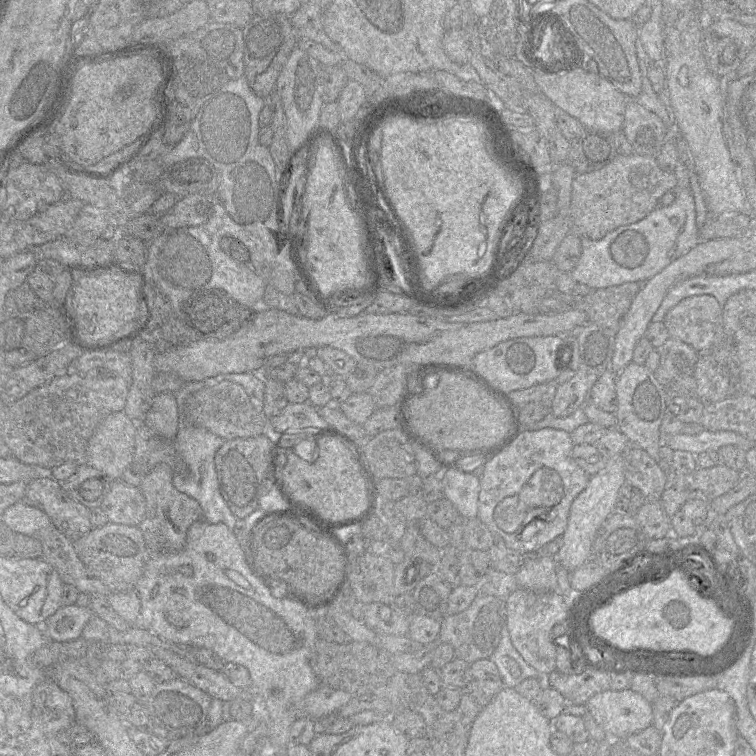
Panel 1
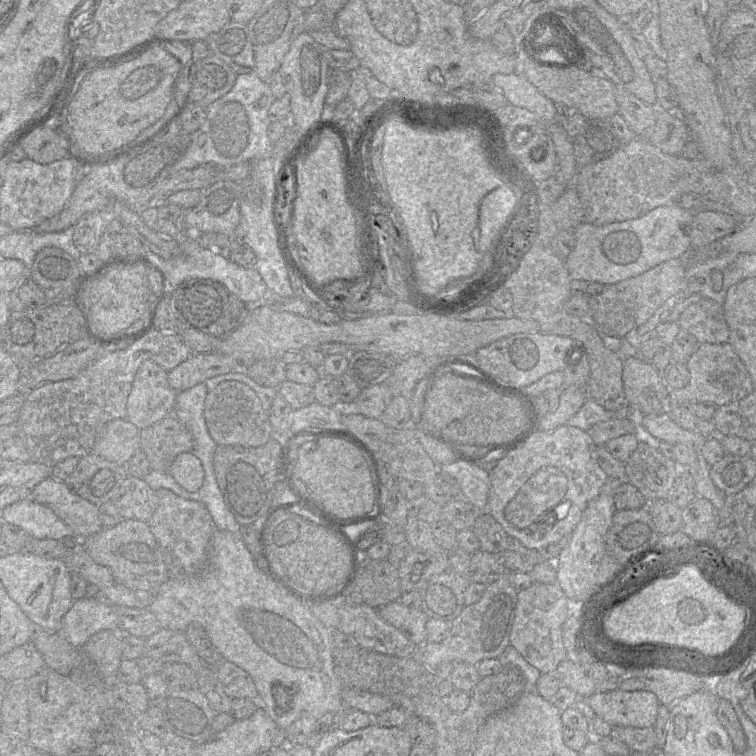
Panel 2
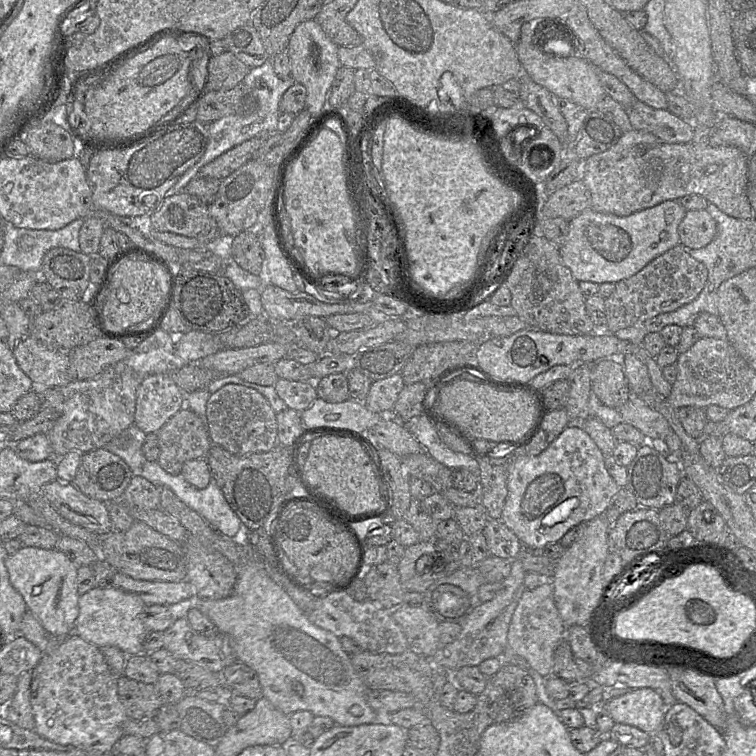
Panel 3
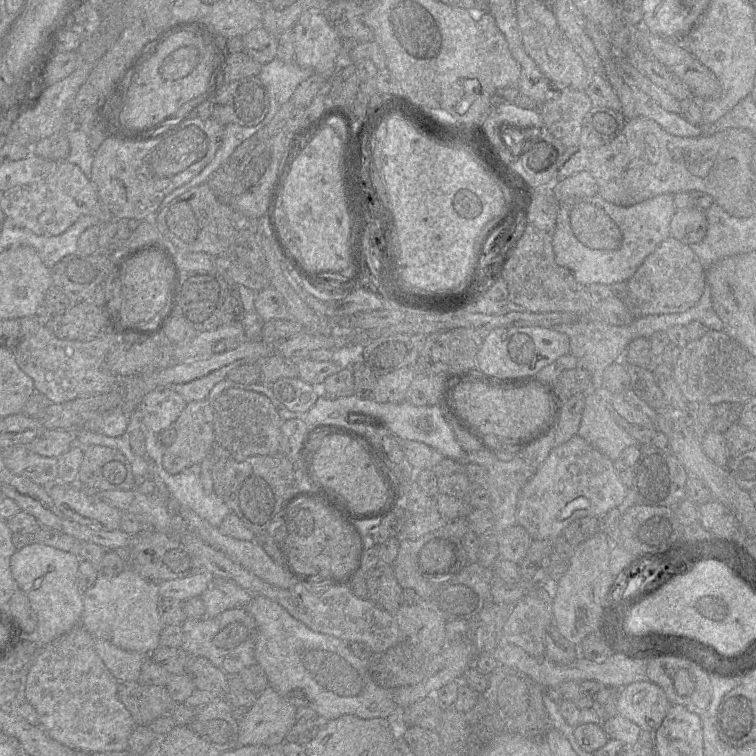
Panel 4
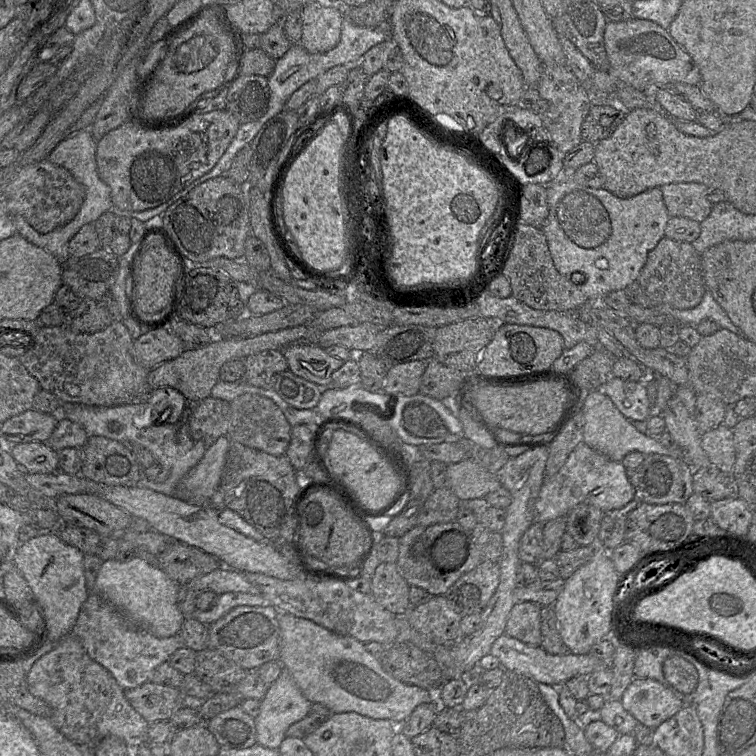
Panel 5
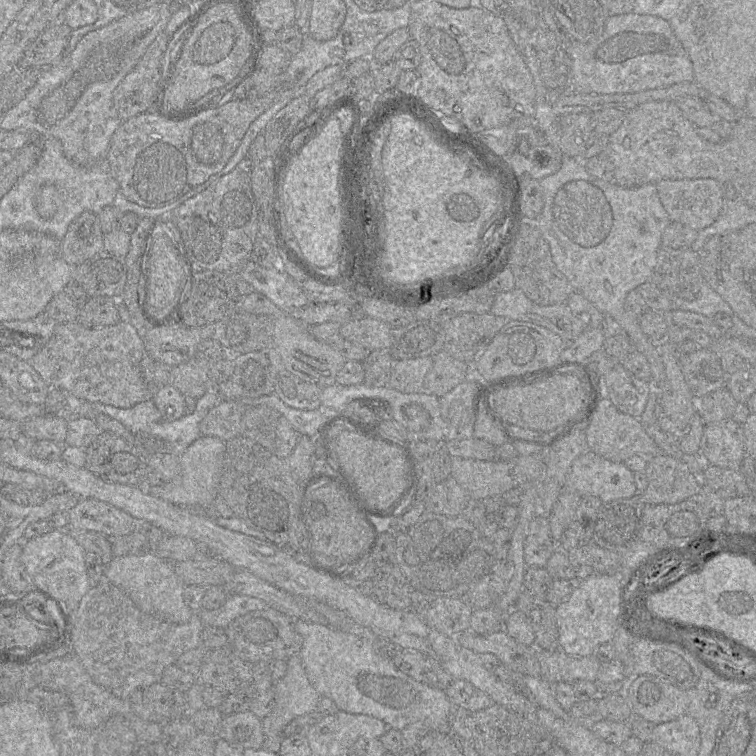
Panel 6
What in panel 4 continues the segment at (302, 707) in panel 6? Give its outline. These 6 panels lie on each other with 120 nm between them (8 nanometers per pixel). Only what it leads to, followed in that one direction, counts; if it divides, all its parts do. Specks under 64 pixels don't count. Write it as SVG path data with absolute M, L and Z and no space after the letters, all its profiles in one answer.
M268 686L239 722L238 747L282 746L288 731L296 722L296 709Z

